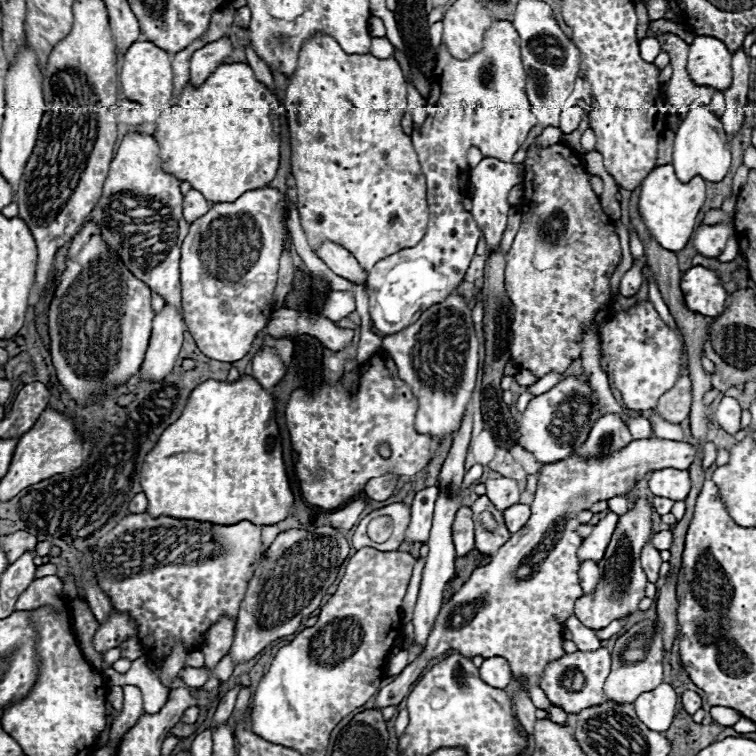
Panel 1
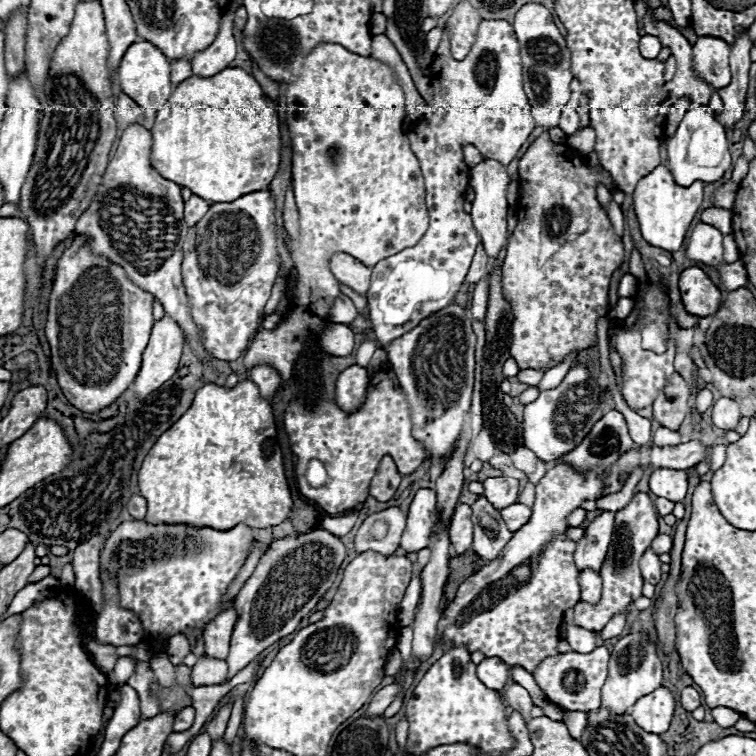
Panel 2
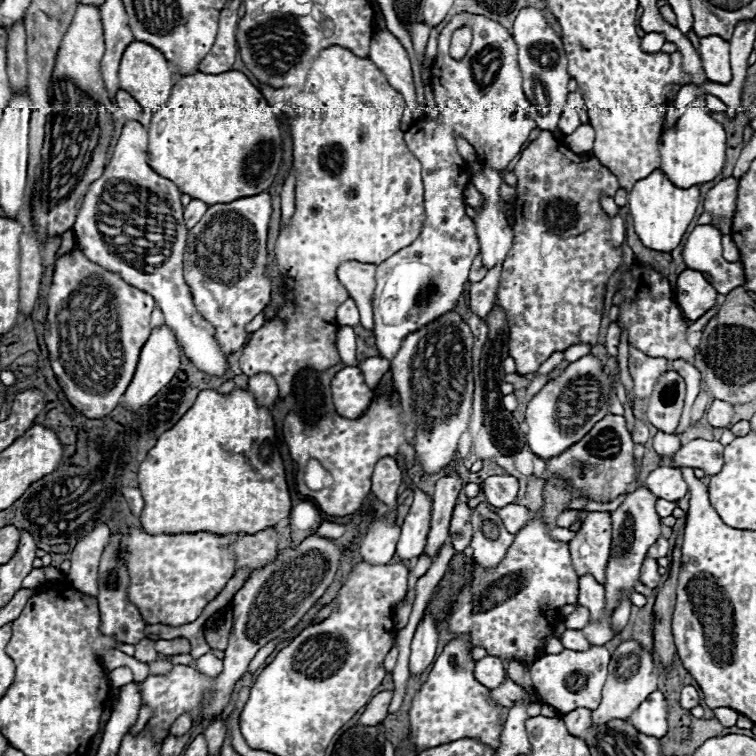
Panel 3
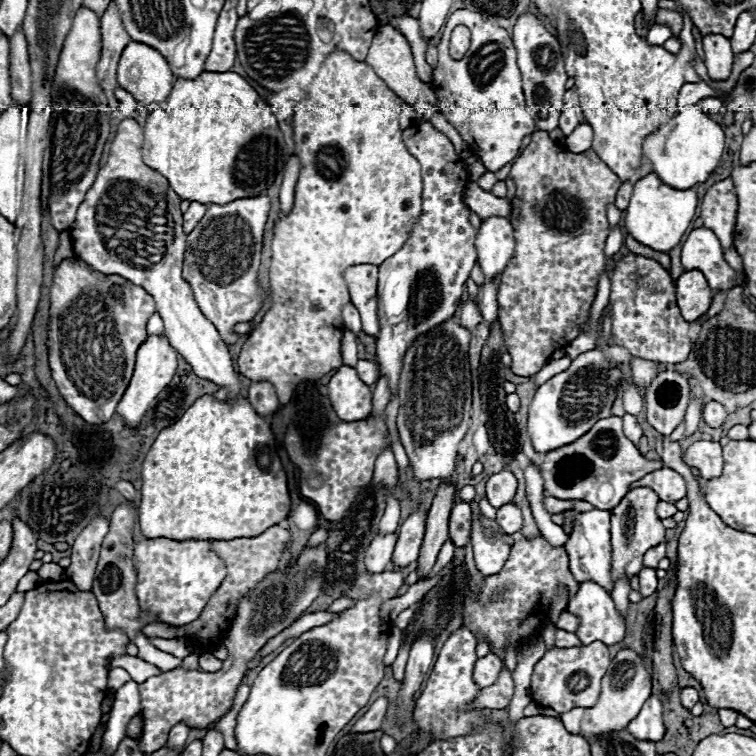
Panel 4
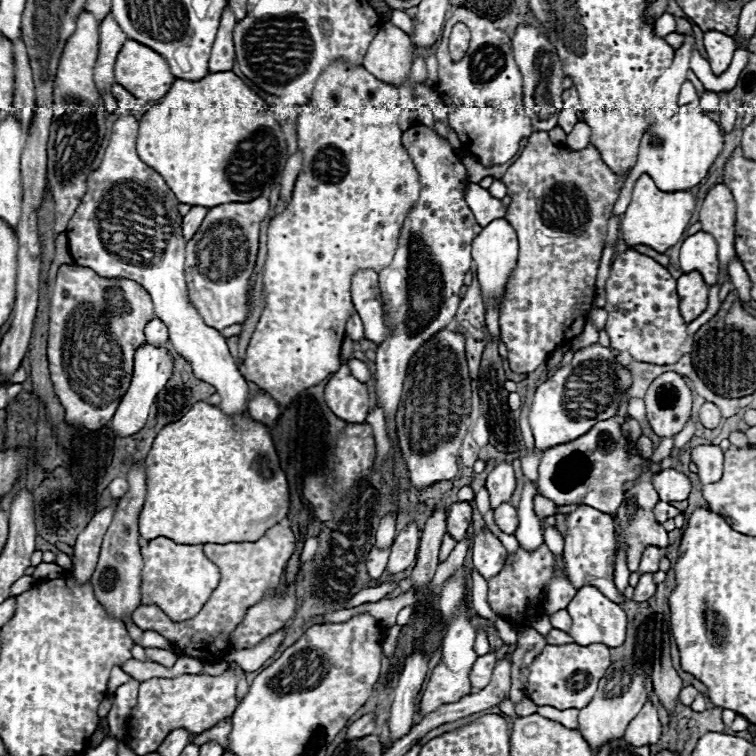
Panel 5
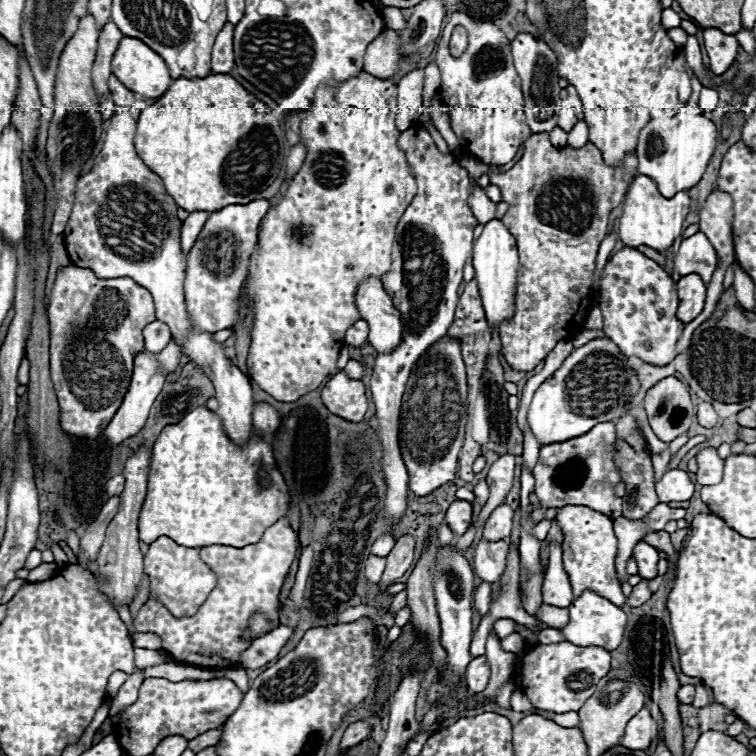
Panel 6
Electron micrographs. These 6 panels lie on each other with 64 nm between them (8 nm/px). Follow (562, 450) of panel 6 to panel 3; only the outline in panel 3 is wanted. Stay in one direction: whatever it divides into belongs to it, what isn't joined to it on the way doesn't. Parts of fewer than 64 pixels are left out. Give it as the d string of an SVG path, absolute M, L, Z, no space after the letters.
M608 414L574 446L564 450L562 454L550 458L546 462L548 476L560 476L570 482L574 488L584 490L584 498L594 502L608 502L626 490L626 486L634 480L634 442L626 428L624 416Z

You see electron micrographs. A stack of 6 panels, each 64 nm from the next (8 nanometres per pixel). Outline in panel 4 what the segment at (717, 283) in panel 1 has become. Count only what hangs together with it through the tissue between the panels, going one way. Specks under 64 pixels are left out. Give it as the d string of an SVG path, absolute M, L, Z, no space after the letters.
M700 270L684 272L676 280L676 294L678 294L678 306L682 310L682 316L688 322L698 320L712 304L712 288L708 286L704 274Z

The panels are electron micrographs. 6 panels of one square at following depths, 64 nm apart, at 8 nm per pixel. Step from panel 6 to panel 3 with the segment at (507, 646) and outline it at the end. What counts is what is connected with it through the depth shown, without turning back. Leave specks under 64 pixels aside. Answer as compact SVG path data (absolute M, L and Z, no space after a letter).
M486 656L476 662L474 676L486 688L498 688L506 678L506 664L504 664L504 660L500 660L496 656Z

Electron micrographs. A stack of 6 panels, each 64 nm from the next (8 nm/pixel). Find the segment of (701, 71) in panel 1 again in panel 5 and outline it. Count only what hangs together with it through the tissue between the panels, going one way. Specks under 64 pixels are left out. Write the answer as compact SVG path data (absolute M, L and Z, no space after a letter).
M710 30L710 32L704 34L704 48L708 52L708 62L710 62L712 72L716 76L720 76L722 72L726 72L726 68L732 62L732 54L736 50L734 38L726 36L722 32Z

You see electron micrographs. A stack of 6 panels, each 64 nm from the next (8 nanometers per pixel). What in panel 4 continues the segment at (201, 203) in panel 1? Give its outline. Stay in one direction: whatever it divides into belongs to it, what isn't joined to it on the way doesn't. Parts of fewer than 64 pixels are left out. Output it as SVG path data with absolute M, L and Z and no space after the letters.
M192 202L190 208L184 212L184 232L192 232L192 228L200 222L200 218L204 216L206 212L206 206L200 204L200 202Z

